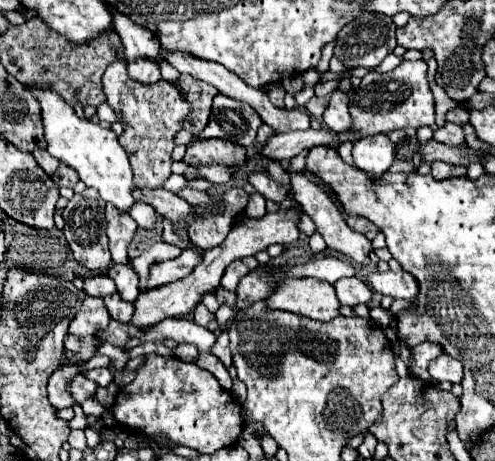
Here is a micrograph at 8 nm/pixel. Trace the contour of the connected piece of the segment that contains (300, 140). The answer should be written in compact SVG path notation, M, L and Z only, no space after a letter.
M306 129L306 131L290 131L290 133L278 133L270 137L270 141L262 147L262 153L266 157L284 161L294 155L298 155L304 149L310 149L314 145L340 145L340 135L330 129Z

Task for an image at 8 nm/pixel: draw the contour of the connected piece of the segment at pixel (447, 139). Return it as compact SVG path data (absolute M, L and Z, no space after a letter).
M444 123L440 129L434 131L434 139L446 145L462 145L464 143L464 133L462 127L456 123Z

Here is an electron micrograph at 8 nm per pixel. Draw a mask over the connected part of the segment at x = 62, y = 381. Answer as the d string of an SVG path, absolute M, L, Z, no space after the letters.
M64 365L50 375L50 379L48 379L48 399L50 399L52 407L64 409L64 407L74 405L74 399L72 399L70 391L66 389L66 375L74 375L74 373L76 373L74 365Z

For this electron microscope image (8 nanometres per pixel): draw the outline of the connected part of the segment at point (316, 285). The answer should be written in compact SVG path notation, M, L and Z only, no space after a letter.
M288 279L266 299L268 307L304 315L316 321L332 321L340 315L334 285L318 279Z

